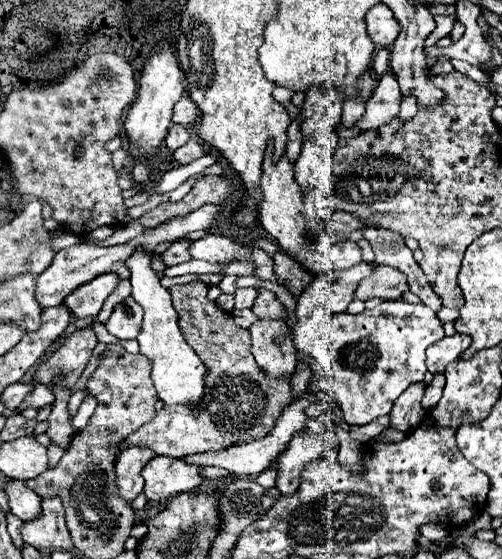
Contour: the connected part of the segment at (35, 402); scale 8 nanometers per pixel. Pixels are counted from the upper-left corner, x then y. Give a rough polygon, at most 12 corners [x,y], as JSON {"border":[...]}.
{"border":[[43,384],[34,385],[31,394],[16,409],[21,414],[29,406],[42,408],[55,397],[44,396]]}

